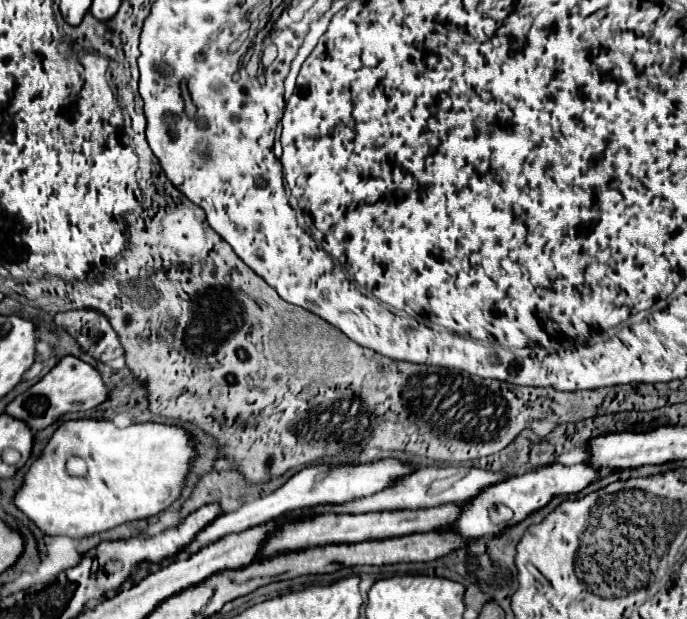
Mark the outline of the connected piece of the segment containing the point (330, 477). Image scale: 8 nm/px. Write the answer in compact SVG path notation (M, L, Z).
M384 459L384 461L374 461L370 465L356 465L356 467L330 467L330 465L314 465L314 467L306 467L302 471L298 471L296 475L292 475L280 489L276 489L274 493L254 499L254 501L246 501L242 503L236 511L230 513L222 513L218 515L212 523L208 523L196 537L192 543L188 543L188 547L184 547L184 555L192 555L196 551L200 551L202 547L206 547L208 543L214 543L216 539L222 539L224 535L230 533L242 533L248 527L256 527L260 523L272 521L276 517L280 517L284 511L296 509L296 507L310 507L316 503L330 503L330 501L348 501L360 495L370 495L376 493L388 485L392 485L392 481L400 475L412 473L414 469L410 469L406 463L400 463L396 459Z

